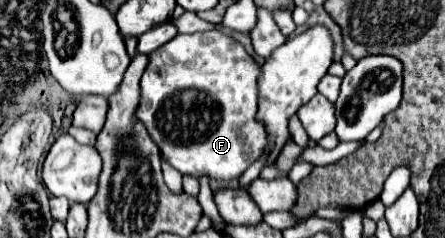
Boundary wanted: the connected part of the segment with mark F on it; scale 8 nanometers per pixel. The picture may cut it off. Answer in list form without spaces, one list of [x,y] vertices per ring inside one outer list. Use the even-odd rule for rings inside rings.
[[[215,29],[215,31],[205,31],[205,33],[193,33],[193,35],[177,35],[173,37],[173,41],[165,43],[161,49],[149,53],[149,65],[141,77],[141,105],[137,109],[137,117],[145,123],[149,135],[153,137],[153,141],[157,143],[161,155],[181,173],[191,173],[195,177],[201,177],[201,175],[209,175],[211,179],[219,179],[219,181],[227,181],[227,179],[235,179],[239,177],[261,153],[263,153],[263,147],[267,143],[265,139],[265,129],[263,125],[259,125],[255,121],[255,113],[257,113],[257,77],[259,77],[259,67],[257,63],[253,61],[253,57],[247,55],[247,51],[243,49],[241,43],[237,43],[235,39],[231,39],[229,35],[225,35],[221,29]]]

